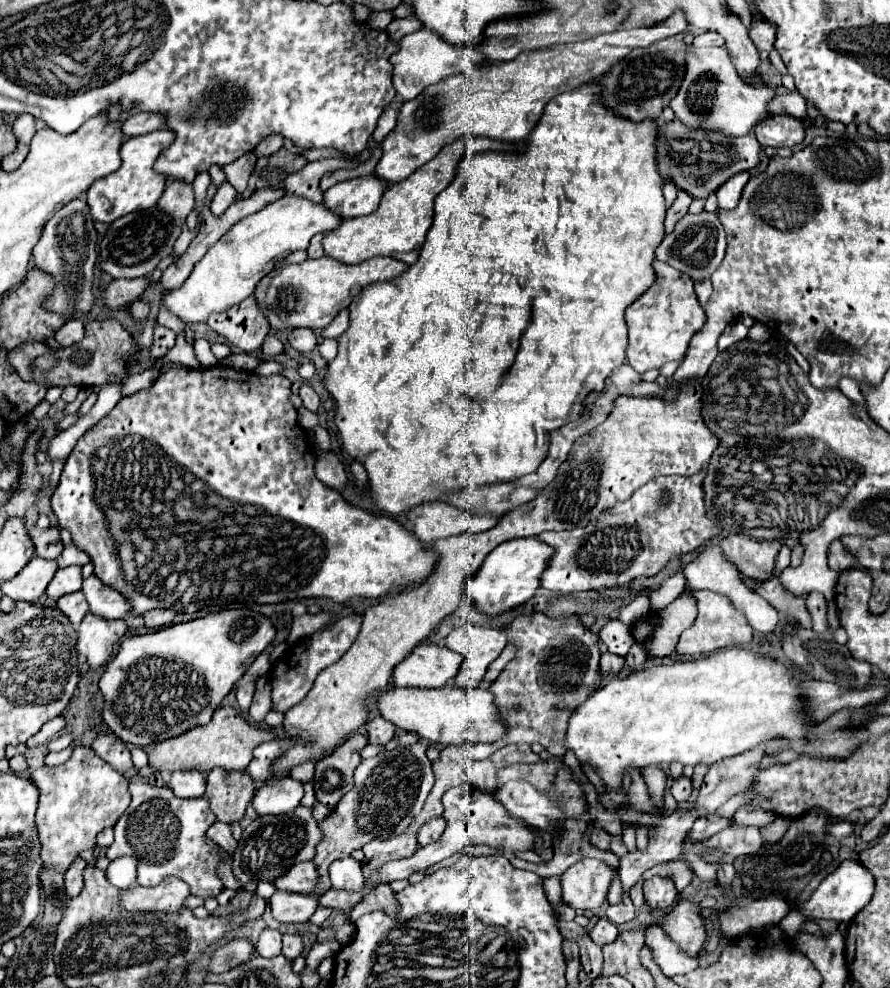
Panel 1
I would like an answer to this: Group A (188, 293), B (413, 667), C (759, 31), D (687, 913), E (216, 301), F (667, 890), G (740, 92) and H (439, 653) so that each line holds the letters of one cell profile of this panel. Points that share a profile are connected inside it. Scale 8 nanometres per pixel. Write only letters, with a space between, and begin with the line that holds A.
A E
B H
C
D
F
G

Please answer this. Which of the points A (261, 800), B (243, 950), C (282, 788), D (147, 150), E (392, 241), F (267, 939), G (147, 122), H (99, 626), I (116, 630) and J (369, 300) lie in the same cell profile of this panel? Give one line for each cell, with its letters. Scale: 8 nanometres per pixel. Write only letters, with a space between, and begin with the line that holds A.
A C
B
D
E
F
G
H I
J

